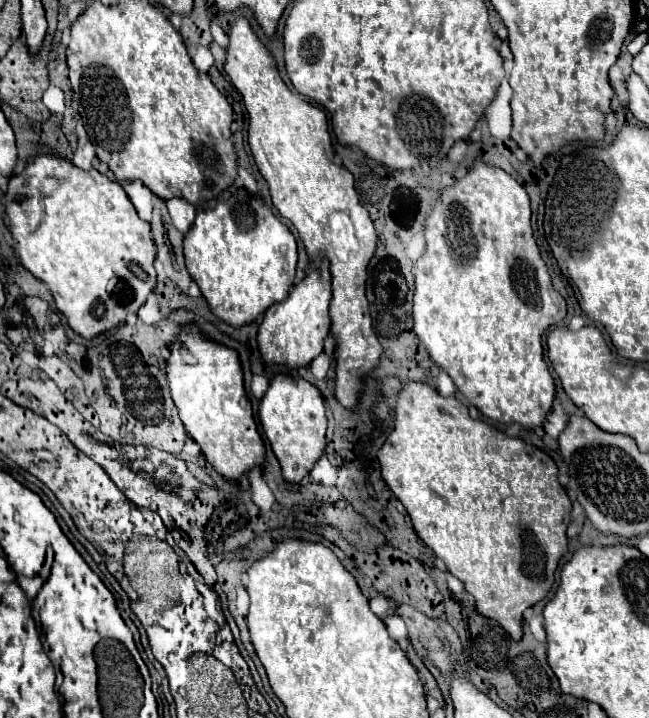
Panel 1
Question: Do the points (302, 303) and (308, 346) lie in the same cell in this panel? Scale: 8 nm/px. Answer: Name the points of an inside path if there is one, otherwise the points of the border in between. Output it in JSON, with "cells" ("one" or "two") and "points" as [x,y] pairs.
{"cells":"one","points":[[306,346]]}

